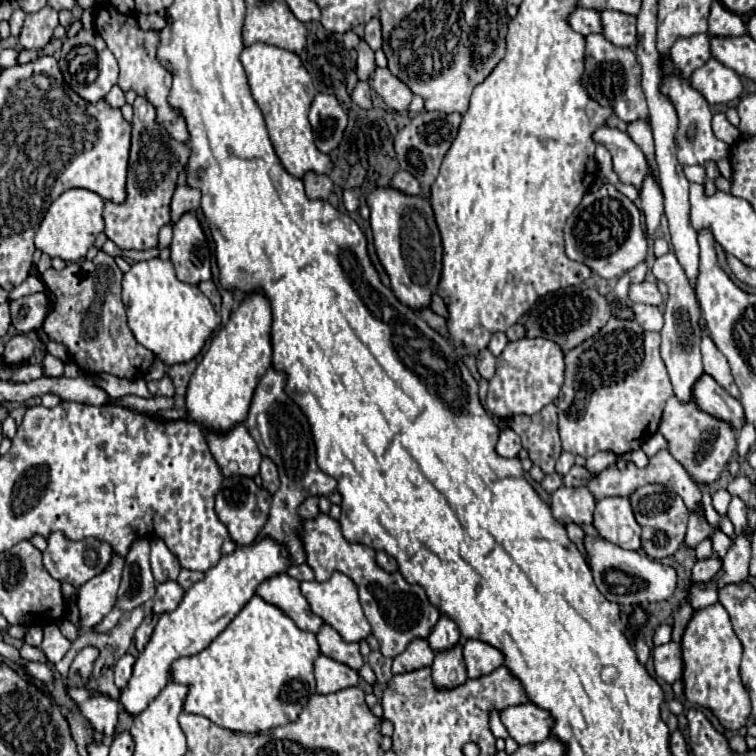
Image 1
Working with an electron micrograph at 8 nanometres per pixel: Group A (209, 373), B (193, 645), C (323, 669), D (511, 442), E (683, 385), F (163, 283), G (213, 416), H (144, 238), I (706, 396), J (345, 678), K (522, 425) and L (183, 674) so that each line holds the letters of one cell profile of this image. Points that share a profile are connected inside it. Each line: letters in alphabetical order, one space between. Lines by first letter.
A G
B
C J
D
E
F
H
I
K
L

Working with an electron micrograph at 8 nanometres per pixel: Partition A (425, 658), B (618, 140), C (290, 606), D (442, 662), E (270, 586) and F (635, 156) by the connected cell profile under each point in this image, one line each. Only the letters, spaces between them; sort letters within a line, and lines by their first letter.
A
B F
C E
D

